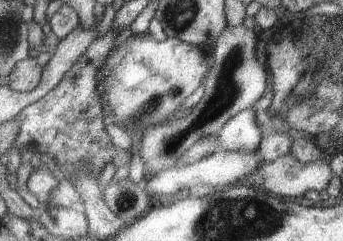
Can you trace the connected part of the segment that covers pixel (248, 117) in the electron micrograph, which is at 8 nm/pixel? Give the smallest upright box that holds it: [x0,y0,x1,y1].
[219,108,263,152]

